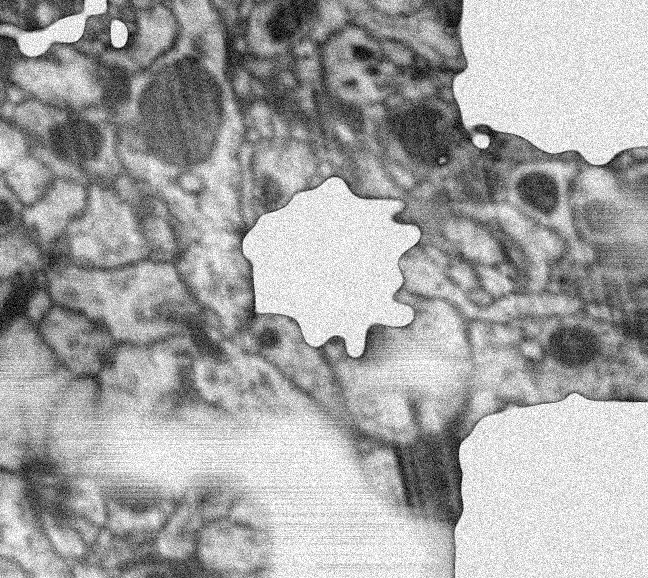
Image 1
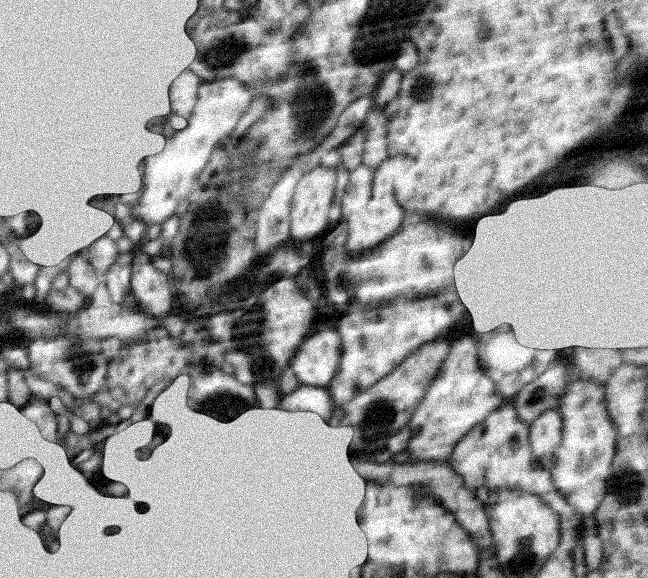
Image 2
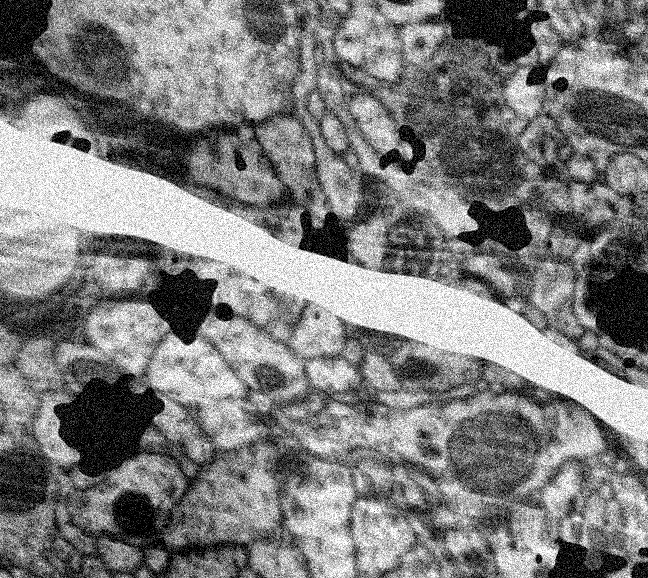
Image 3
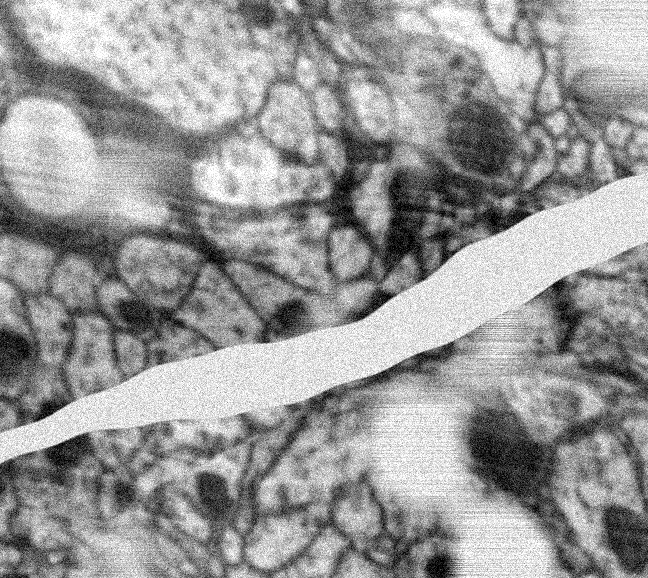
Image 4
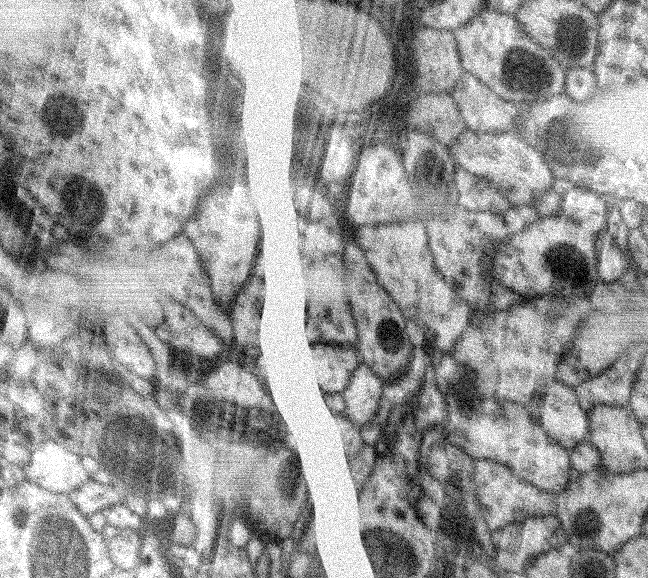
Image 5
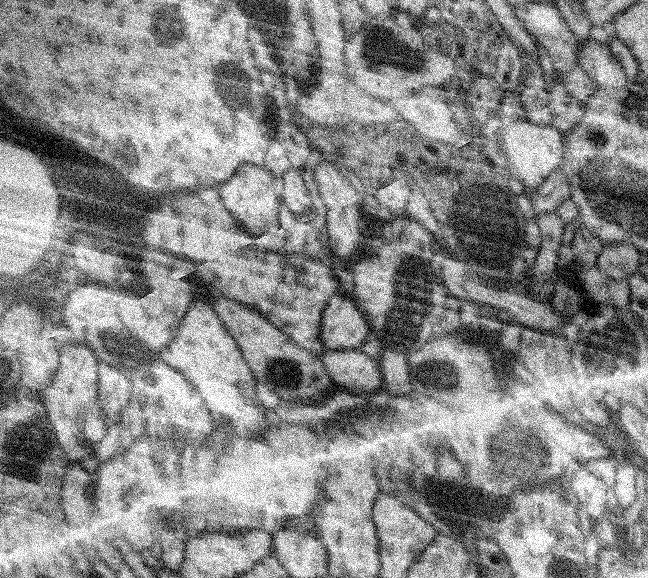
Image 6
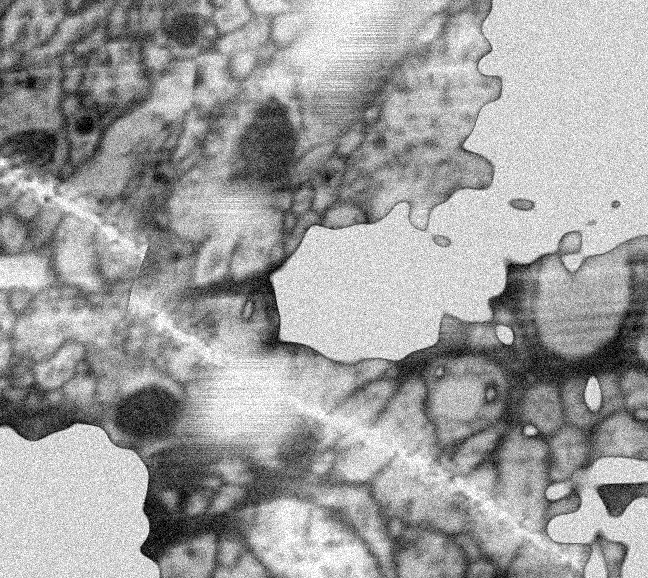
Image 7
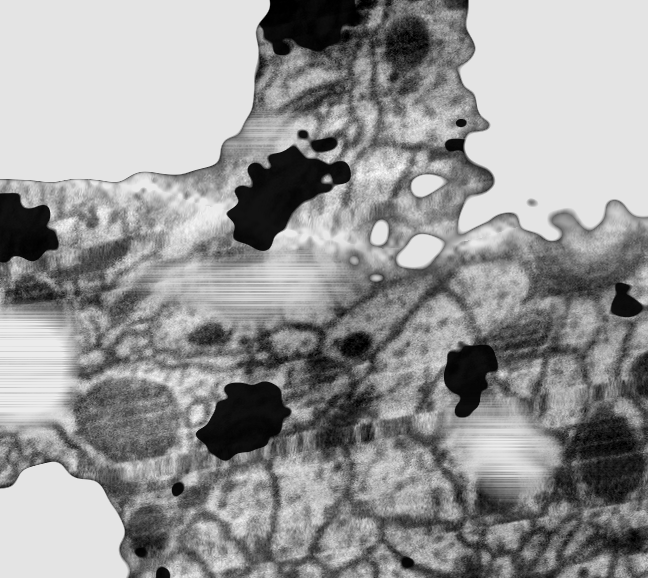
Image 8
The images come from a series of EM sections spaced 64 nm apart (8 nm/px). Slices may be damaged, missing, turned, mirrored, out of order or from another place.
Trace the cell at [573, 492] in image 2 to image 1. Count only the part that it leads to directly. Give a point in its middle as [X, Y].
[223, 544]

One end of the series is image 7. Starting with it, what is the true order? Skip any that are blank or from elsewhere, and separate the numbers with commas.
7, 2, 4, 6, 5, 3, 8, 1

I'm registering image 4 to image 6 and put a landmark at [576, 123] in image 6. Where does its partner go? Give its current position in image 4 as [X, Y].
[559, 36]

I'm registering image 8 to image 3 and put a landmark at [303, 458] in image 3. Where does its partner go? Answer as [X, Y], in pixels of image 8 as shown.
[320, 428]

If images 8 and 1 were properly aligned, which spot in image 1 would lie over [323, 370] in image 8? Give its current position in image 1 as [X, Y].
[242, 306]

